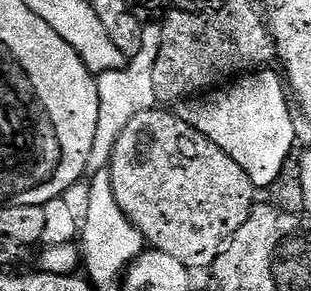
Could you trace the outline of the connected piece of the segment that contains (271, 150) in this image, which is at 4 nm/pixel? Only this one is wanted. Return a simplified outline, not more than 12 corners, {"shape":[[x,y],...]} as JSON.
{"shape":[[254,70],[175,108],[257,190],[295,151],[287,84]]}

